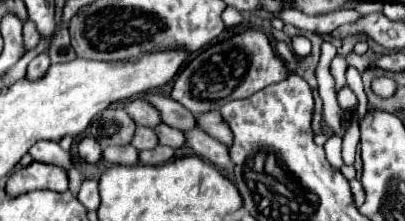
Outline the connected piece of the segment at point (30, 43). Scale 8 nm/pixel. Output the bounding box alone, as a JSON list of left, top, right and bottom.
[24,20,40,50]

